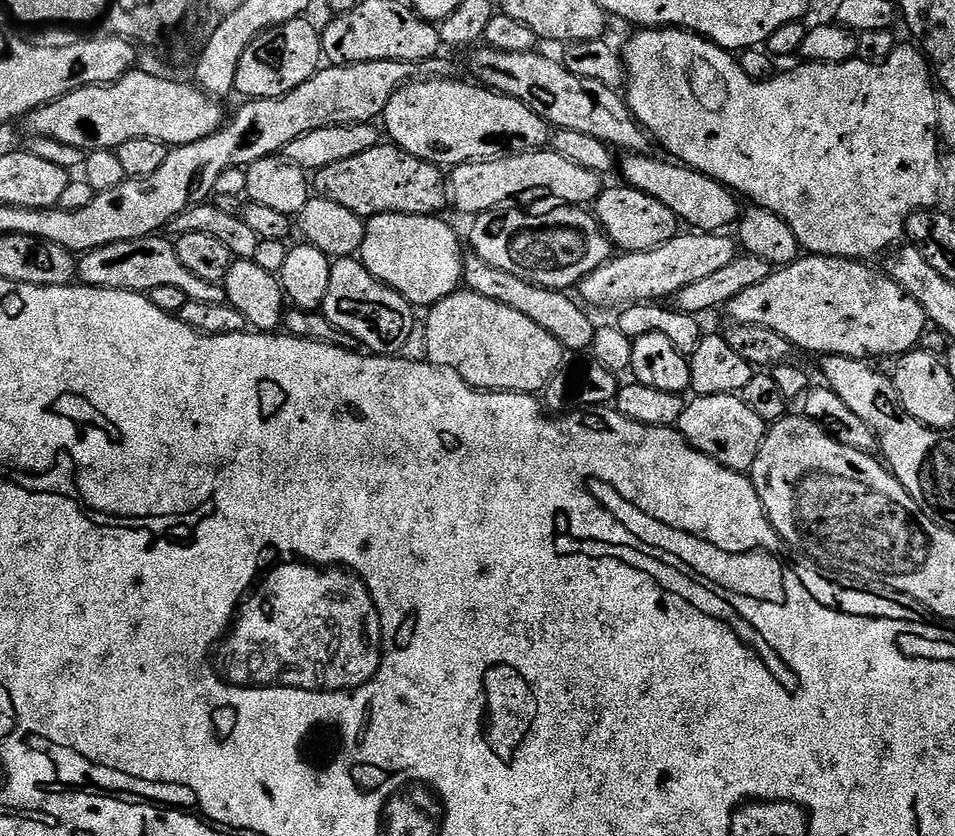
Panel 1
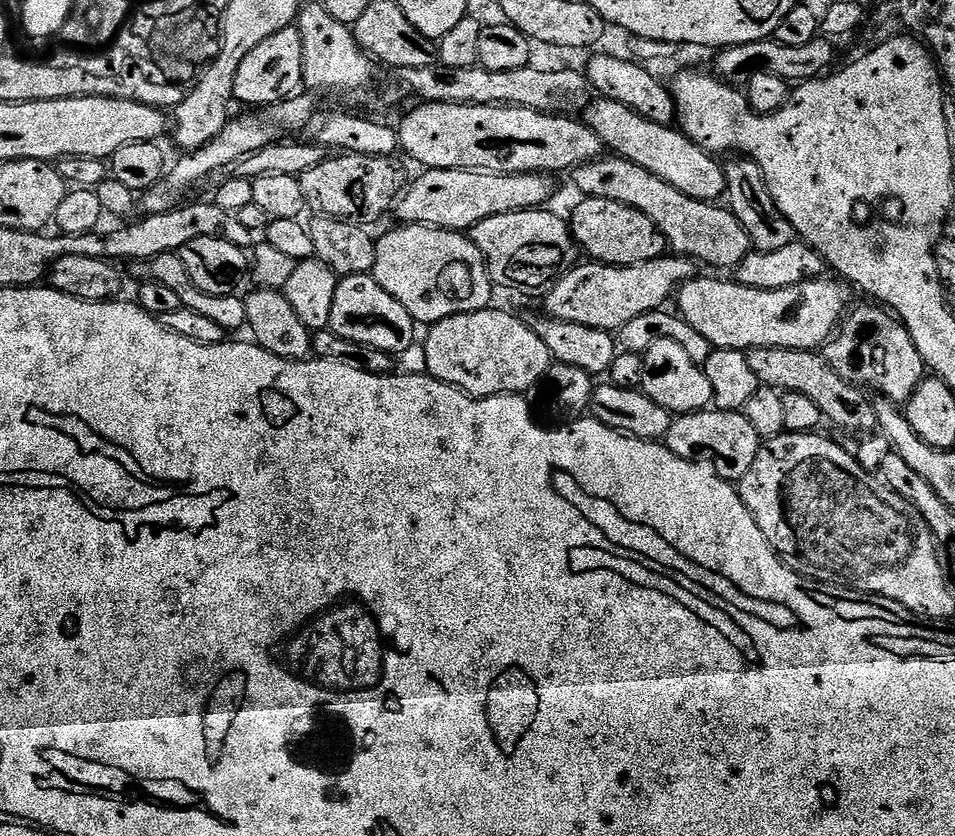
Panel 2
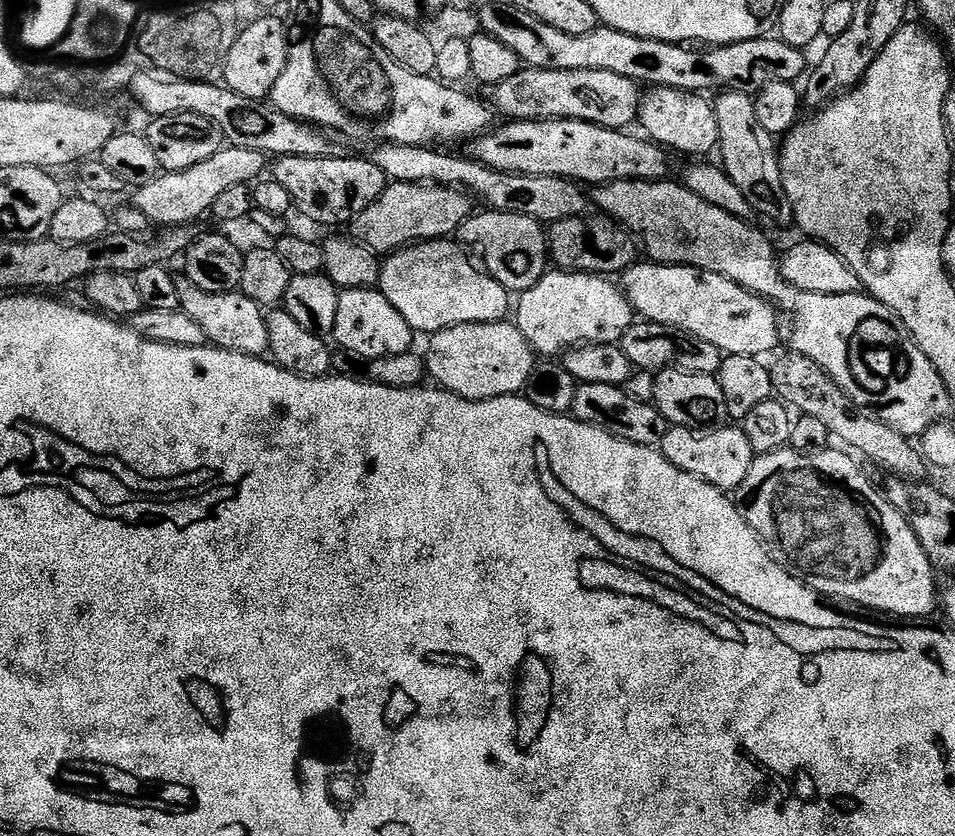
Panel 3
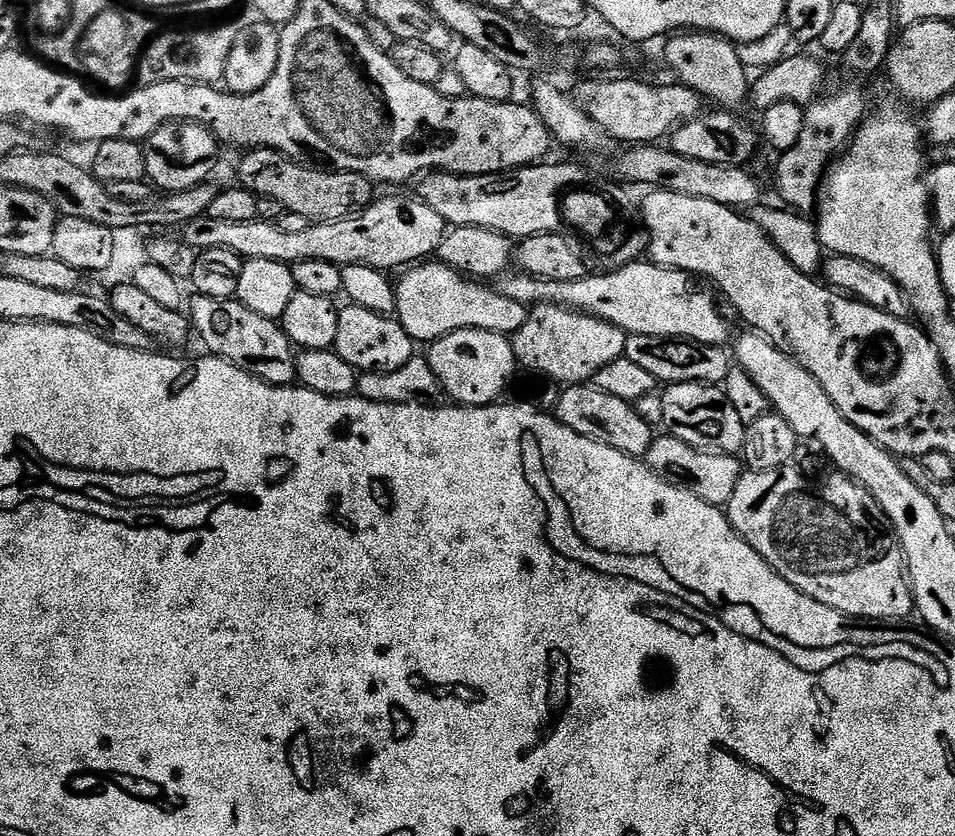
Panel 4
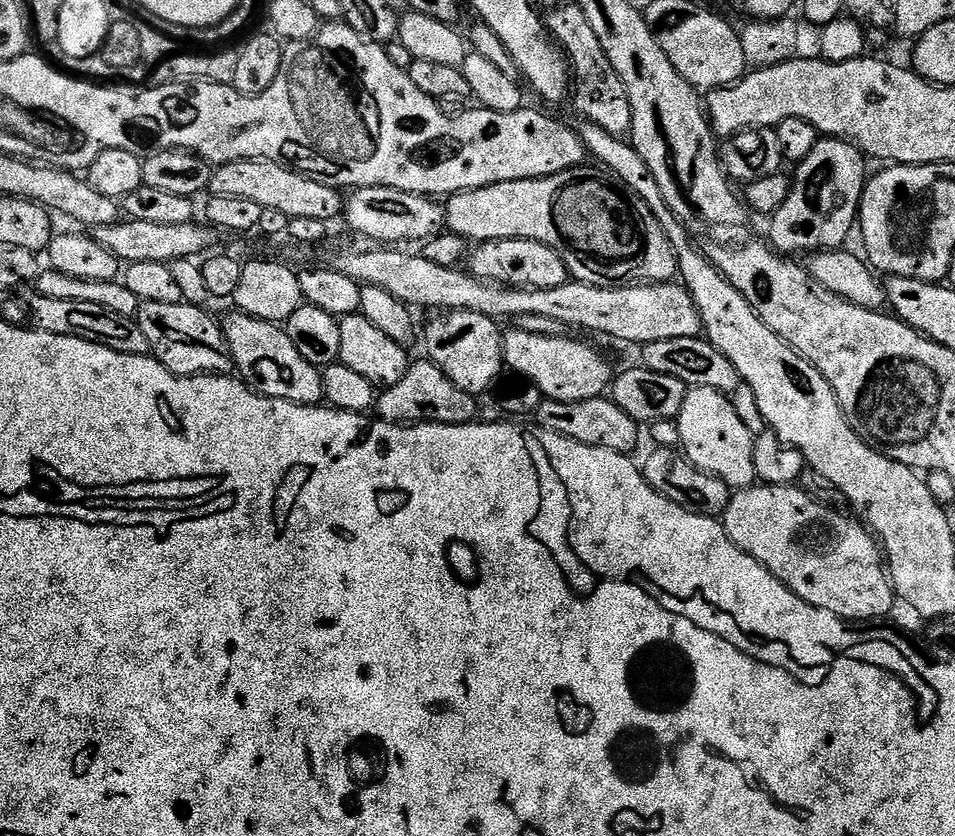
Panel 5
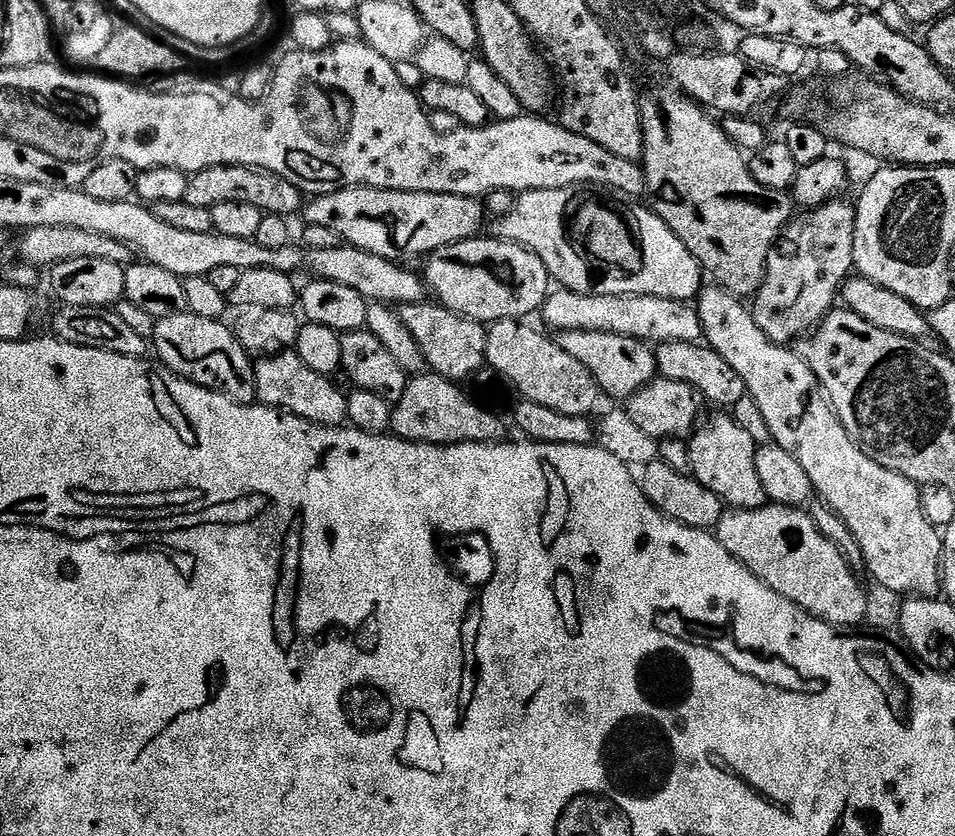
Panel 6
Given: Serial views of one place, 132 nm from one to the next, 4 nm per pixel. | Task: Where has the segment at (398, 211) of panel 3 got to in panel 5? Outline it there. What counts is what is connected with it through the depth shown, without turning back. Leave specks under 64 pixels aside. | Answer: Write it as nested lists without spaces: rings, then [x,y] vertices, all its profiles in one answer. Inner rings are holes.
[[[127,218],[114,224],[91,229],[90,234],[96,239],[98,246],[106,246],[106,250],[110,250],[110,254],[117,256],[125,265],[134,262],[162,262],[169,265],[173,260],[200,258],[211,253],[215,249],[212,247],[222,239],[217,229],[204,222],[193,222],[182,226],[161,226],[155,222],[138,222]]]

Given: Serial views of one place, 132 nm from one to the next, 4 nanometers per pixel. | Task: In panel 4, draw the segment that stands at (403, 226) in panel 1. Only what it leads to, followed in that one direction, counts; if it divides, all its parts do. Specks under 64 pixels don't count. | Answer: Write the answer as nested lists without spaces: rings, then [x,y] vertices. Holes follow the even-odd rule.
[[[421,262],[401,276],[404,277],[396,284],[395,315],[414,342],[441,340],[463,328],[490,330],[511,337],[522,330],[530,311],[529,305],[506,298],[495,287],[487,288],[487,283],[477,282],[439,262]]]

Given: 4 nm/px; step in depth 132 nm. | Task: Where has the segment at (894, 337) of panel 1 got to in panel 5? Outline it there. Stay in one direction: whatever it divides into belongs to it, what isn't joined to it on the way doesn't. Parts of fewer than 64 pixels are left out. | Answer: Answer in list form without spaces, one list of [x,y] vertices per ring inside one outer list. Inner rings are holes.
[[[376,246],[373,247],[373,252],[344,252],[341,256],[336,256],[330,260],[330,266],[334,270],[338,270],[342,274],[346,274],[346,278],[354,278],[357,284],[363,286],[369,284],[370,286],[378,286],[378,290],[386,290],[390,294],[394,294],[394,298],[398,298],[402,303],[411,306],[413,309],[419,308],[436,308],[432,310],[455,310],[457,312],[473,312],[474,314],[486,314],[492,320],[497,322],[504,322],[504,319],[515,318],[522,314],[538,314],[541,318],[554,318],[554,322],[564,325],[565,329],[572,330],[572,328],[589,328],[592,332],[601,332],[604,336],[613,336],[616,340],[625,340],[628,344],[637,344],[643,346],[650,342],[658,342],[666,338],[690,338],[691,336],[700,336],[702,332],[702,325],[700,322],[700,315],[694,306],[694,302],[690,298],[690,294],[684,288],[684,285],[679,282],[669,282],[666,284],[629,284],[627,286],[617,286],[615,288],[599,288],[598,286],[590,286],[589,284],[577,284],[569,282],[562,286],[554,286],[553,288],[509,288],[507,284],[493,284],[490,280],[480,280],[477,276],[473,276],[467,270],[461,270],[459,267],[447,268],[446,266],[438,266],[434,262],[426,262],[426,258],[412,252],[400,252],[404,250],[397,250],[392,246]]]

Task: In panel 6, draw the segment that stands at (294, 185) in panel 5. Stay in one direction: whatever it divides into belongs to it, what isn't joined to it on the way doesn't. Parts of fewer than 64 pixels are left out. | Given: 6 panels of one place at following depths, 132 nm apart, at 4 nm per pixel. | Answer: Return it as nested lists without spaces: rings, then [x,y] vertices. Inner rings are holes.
[[[237,164],[210,166],[201,172],[191,173],[183,200],[190,206],[203,208],[213,208],[222,202],[246,202],[257,208],[259,212],[285,218],[292,218],[292,215],[295,212],[297,215],[302,208],[302,193],[298,186],[294,186],[294,182],[286,182],[284,176],[268,172],[264,168]]]

